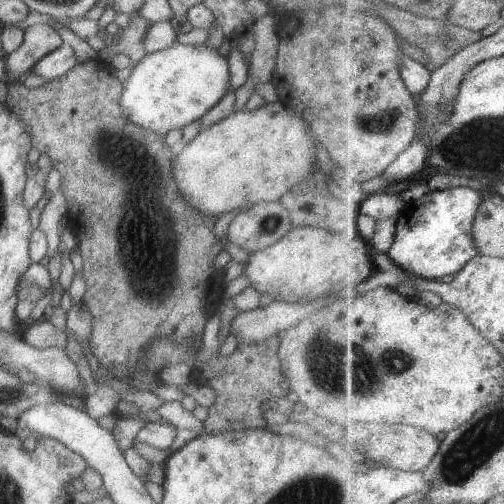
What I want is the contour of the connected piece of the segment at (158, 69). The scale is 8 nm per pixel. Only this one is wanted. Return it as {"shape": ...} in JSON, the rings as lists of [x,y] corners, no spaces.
{"shape":[[[177,40],[164,50],[145,53],[131,67],[120,92],[122,114],[132,124],[161,136],[203,117],[230,89],[227,58],[204,45],[181,45]]]}

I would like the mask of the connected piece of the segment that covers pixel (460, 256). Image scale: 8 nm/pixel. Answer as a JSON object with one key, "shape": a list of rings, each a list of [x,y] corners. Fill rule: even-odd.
{"shape":[[[459,186],[429,191],[420,199],[407,204],[397,218],[395,243],[388,256],[405,272],[423,279],[437,281],[448,275],[456,276],[481,254],[475,243],[474,225],[484,198],[485,192]]]}

